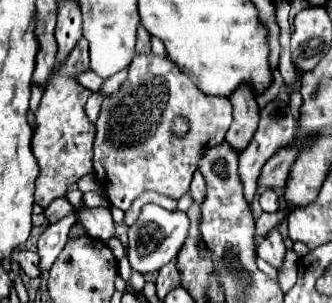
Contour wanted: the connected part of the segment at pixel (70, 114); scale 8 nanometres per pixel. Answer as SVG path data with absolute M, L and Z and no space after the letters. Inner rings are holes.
M81 39L73 53L69 55L69 61L61 67L57 67L57 75L47 83L39 109L35 113L35 133L31 139L33 155L37 157L37 163L41 167L41 173L37 177L37 189L35 189L35 203L39 207L47 207L53 199L63 197L67 193L67 187L77 183L83 175L93 171L93 139L95 139L95 127L89 123L85 115L85 103L89 97L89 89L81 87L73 75L83 73L89 69L89 45L85 39Z

